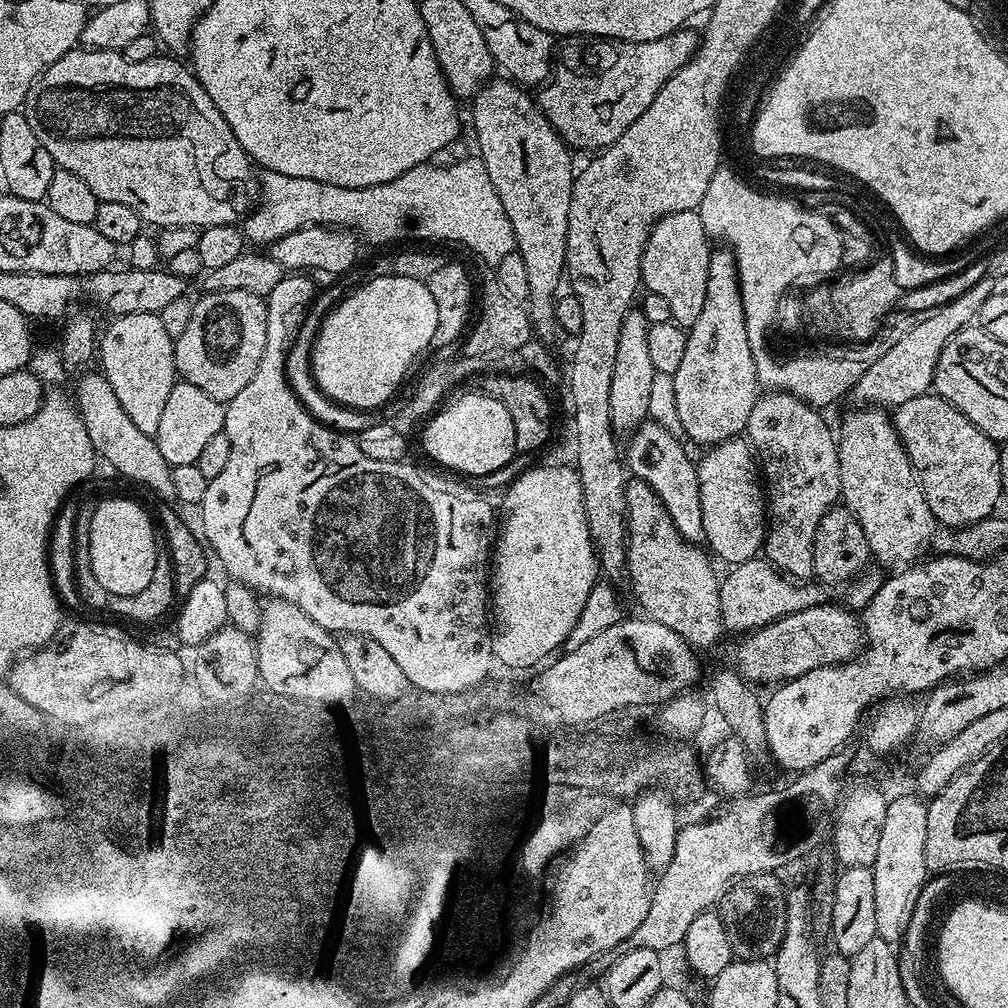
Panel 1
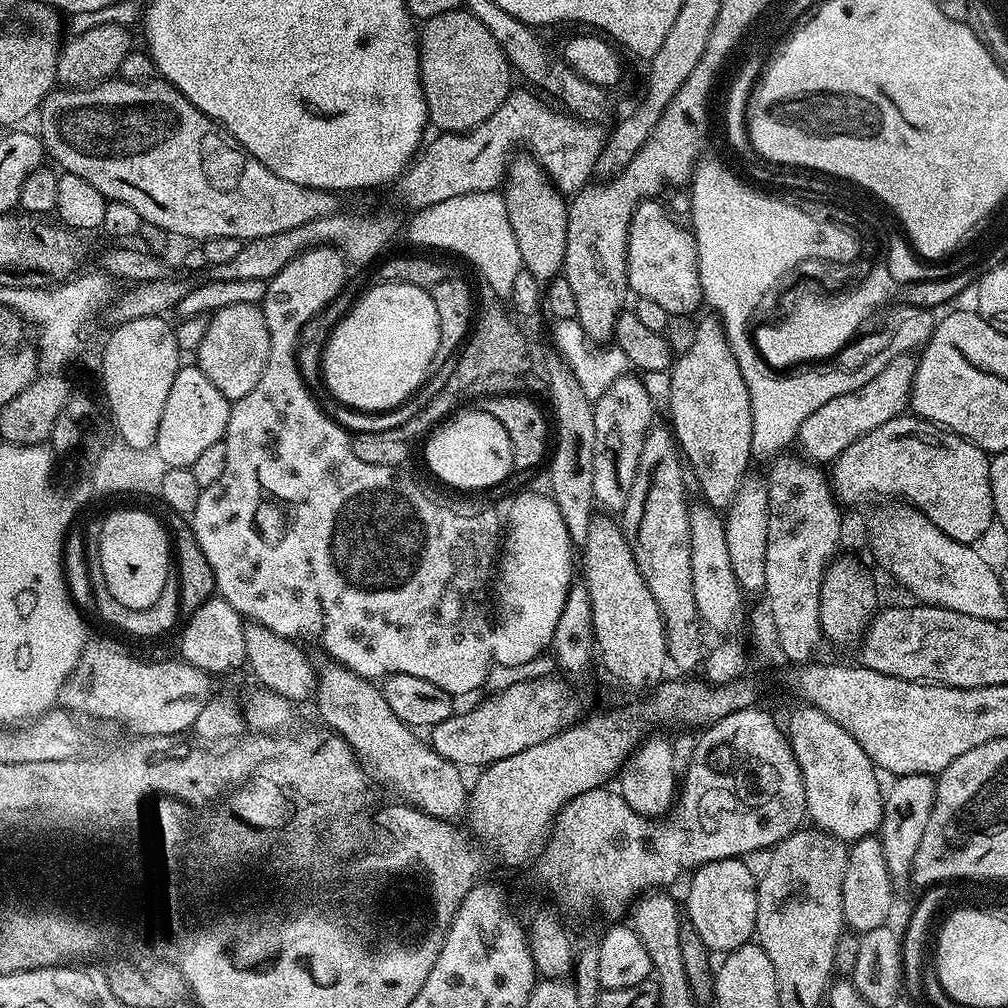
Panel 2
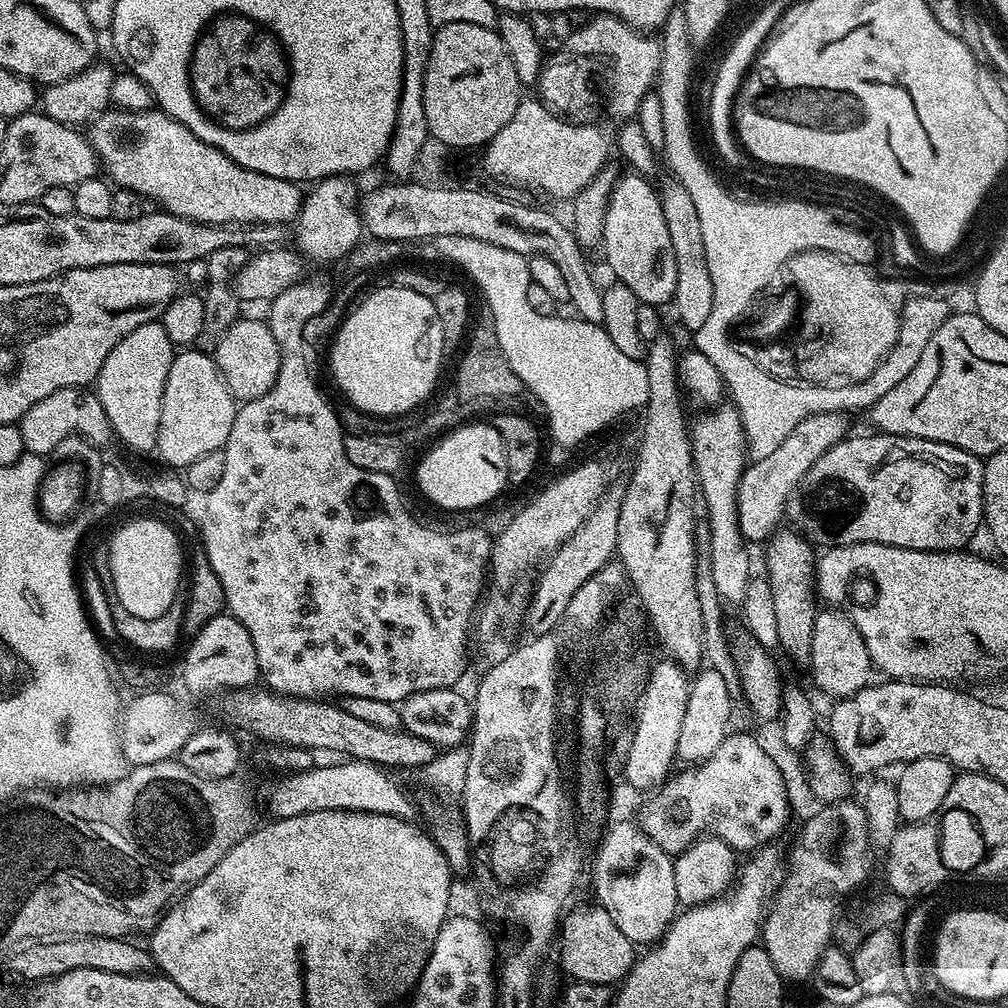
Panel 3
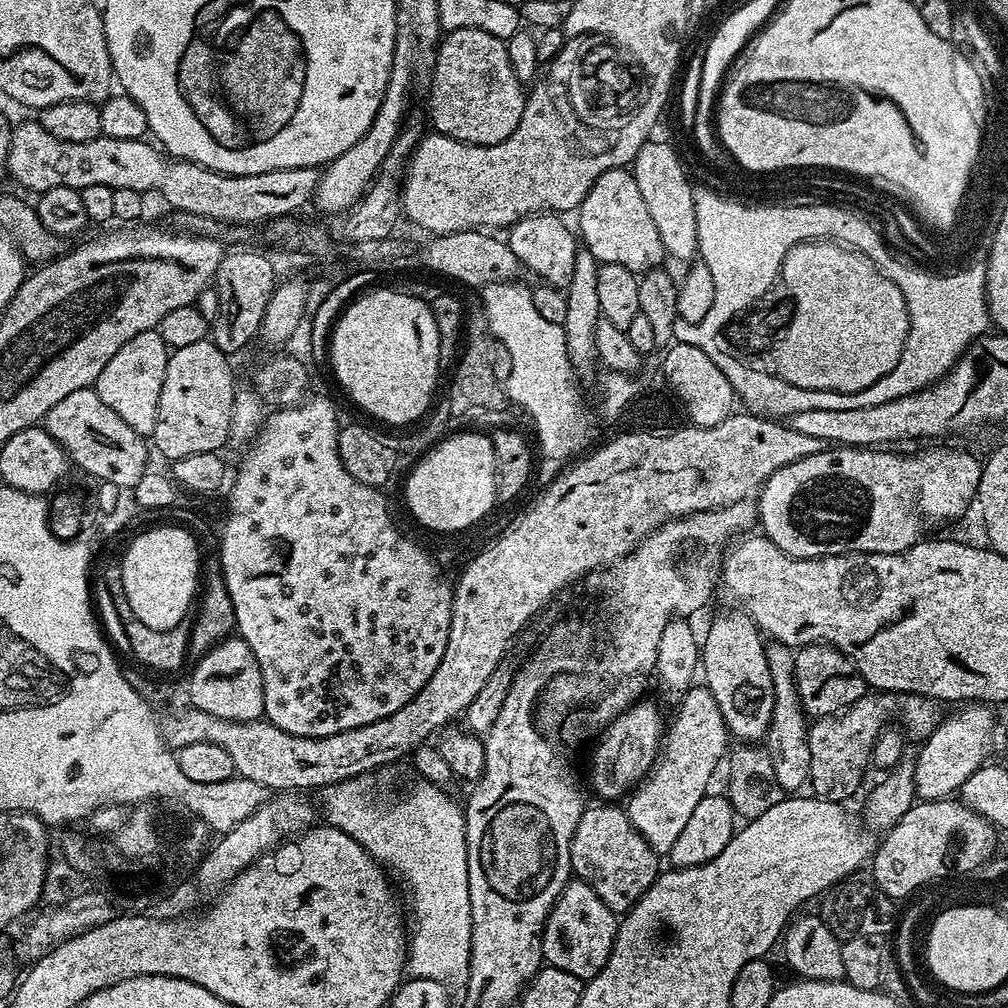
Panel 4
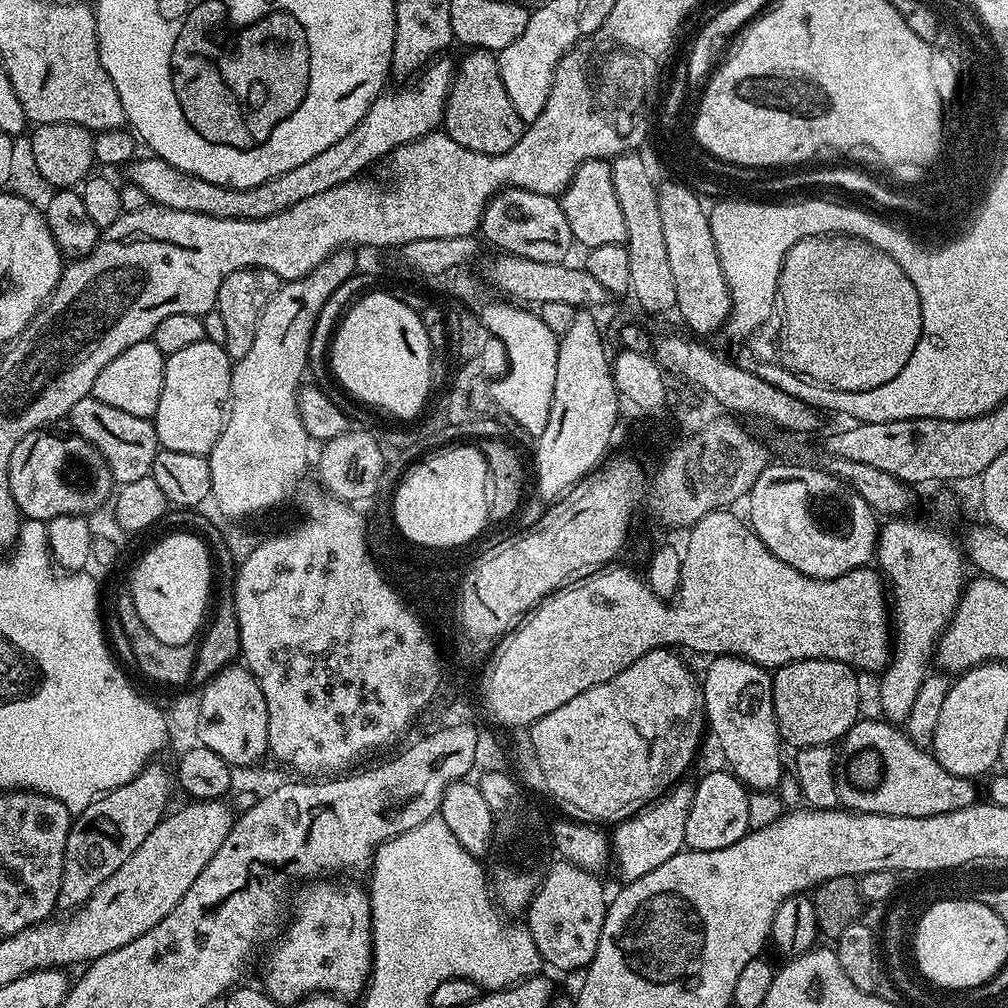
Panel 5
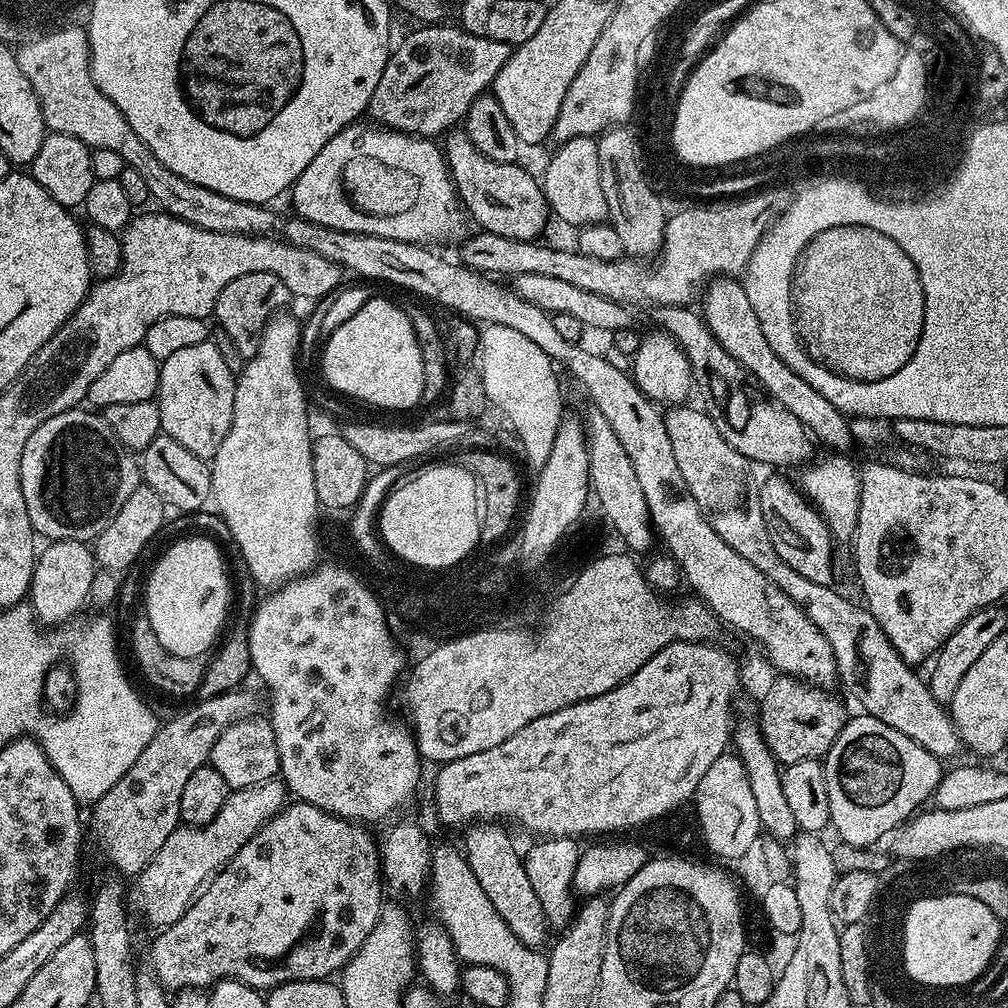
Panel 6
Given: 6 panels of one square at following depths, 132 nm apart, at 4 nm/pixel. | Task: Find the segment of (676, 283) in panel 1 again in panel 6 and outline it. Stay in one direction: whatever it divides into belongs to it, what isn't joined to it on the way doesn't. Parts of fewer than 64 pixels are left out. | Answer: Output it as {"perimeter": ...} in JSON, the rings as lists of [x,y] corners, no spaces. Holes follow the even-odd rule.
{"perimeter":[[[590,136],[570,138],[548,160],[542,175],[544,197],[551,215],[564,224],[602,224],[609,219],[606,197],[602,192],[602,174],[598,160],[597,141]]]}

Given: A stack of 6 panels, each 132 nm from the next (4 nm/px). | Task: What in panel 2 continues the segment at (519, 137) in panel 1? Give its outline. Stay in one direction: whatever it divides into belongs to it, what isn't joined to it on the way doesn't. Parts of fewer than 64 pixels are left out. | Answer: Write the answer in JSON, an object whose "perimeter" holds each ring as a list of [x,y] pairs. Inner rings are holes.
{"perimeter":[[[522,152],[508,167],[502,195],[505,216],[514,230],[525,271],[533,274],[542,284],[547,284],[561,273],[564,264],[568,204],[563,193],[550,181],[538,160]],[[553,358],[548,364],[548,392],[552,395],[554,417],[554,447],[547,461],[548,484],[552,500],[566,522],[573,545],[583,546],[590,522],[597,507],[594,498],[594,410],[593,401],[582,390],[578,378],[560,358]]]}

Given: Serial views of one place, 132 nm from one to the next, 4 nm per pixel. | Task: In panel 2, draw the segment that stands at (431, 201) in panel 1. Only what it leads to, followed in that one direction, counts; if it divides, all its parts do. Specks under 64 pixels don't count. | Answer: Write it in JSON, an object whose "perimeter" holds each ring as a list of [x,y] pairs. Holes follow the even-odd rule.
{"perimeter":[[[499,191],[475,192],[462,194],[458,198],[446,198],[446,202],[438,202],[429,208],[421,208],[413,216],[416,217],[408,224],[408,236],[414,243],[424,247],[421,249],[445,248],[448,252],[457,252],[458,255],[465,256],[473,264],[472,268],[490,282],[501,298],[511,297],[514,278],[518,278],[518,274],[522,271],[522,263],[514,230],[505,216],[504,197]]]}

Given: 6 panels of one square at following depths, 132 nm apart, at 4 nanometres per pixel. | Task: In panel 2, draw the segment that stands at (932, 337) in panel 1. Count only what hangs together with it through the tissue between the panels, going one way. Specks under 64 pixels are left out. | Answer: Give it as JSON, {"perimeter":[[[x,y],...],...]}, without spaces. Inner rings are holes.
{"perimeter":[[[912,354],[898,356],[888,366],[873,374],[866,386],[838,394],[838,398],[830,398],[830,402],[818,406],[818,410],[814,410],[814,414],[802,422],[798,437],[799,451],[809,461],[821,466],[827,465],[835,462],[842,450],[846,450],[846,446],[853,444],[860,436],[870,434],[870,430],[878,430],[878,426],[882,426],[882,422],[890,422],[890,418],[905,415],[912,399],[916,361],[917,357]]]}

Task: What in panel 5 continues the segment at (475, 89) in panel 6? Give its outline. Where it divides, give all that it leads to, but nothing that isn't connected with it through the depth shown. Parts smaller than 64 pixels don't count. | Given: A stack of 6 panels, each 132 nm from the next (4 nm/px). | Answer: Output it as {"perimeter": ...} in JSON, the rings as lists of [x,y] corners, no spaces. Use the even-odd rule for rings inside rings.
{"perimeter":[[[437,58],[424,65],[415,76],[411,77],[410,82],[405,88],[392,88],[380,93],[376,100],[366,110],[362,122],[346,134],[334,146],[326,146],[322,154],[314,154],[314,158],[309,158],[307,162],[302,162],[302,166],[294,166],[294,170],[286,170],[286,174],[278,174],[266,182],[262,182],[253,188],[227,188],[218,186],[214,182],[206,182],[197,176],[191,176],[188,172],[178,170],[174,166],[161,160],[159,156],[151,154],[145,155],[145,160],[141,158],[133,159],[132,163],[127,165],[127,179],[134,185],[139,186],[141,190],[146,190],[149,201],[153,205],[162,208],[173,208],[183,212],[197,212],[206,214],[214,218],[238,218],[239,220],[257,220],[258,218],[270,218],[290,206],[298,206],[298,202],[303,202],[313,194],[322,194],[325,190],[330,190],[339,184],[345,184],[347,180],[357,179],[361,175],[363,168],[371,166],[375,160],[383,161],[398,146],[408,144],[411,140],[422,138],[428,132],[437,131],[441,127],[444,119],[444,107],[448,101],[448,95],[452,89],[452,78],[454,75],[453,61]]]}

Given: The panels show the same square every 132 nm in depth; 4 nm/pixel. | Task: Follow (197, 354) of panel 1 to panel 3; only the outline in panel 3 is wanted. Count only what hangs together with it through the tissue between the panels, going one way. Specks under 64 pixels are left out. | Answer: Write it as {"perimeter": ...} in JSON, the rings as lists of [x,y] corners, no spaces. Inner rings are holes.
{"perimeter":[[[237,318],[216,341],[214,359],[233,400],[243,402],[262,398],[266,390],[274,386],[274,378],[278,378],[280,351],[278,342],[274,342],[274,334],[270,334],[267,323],[260,320],[244,320]]]}

